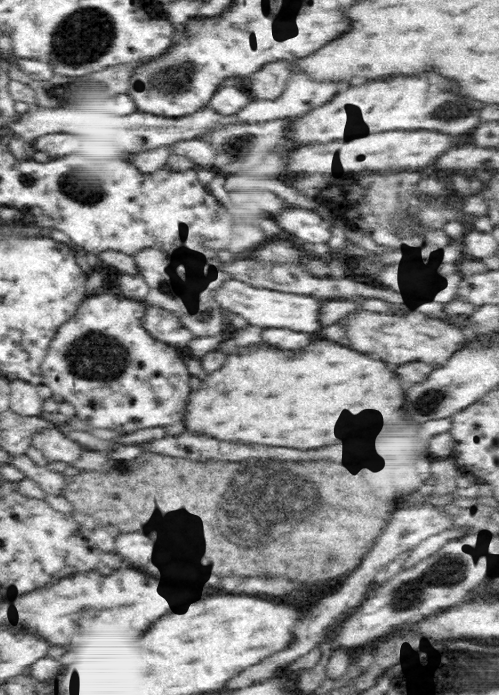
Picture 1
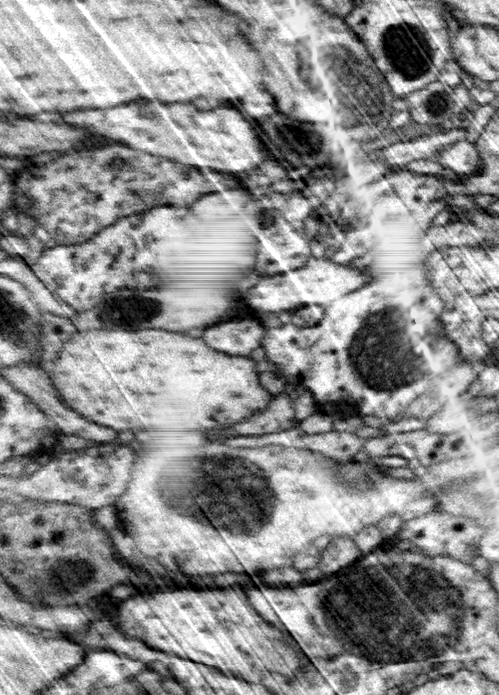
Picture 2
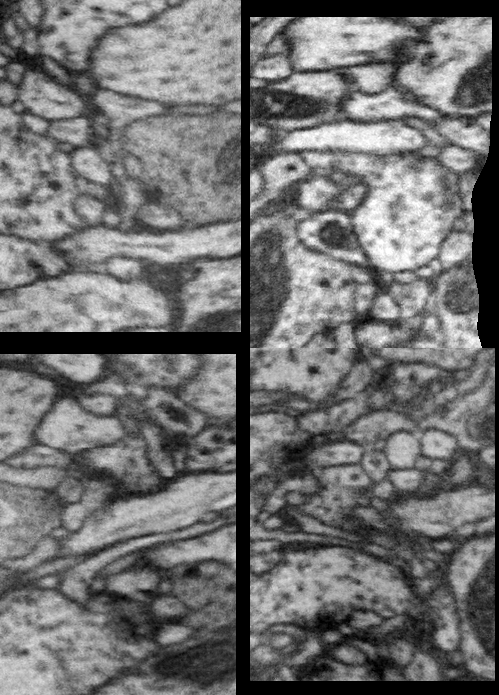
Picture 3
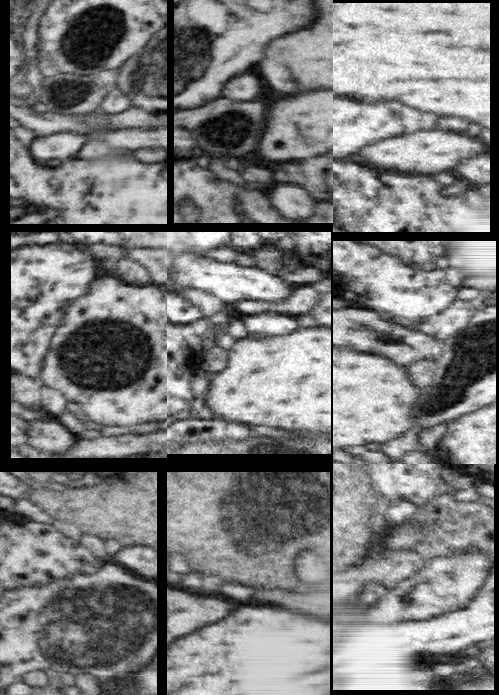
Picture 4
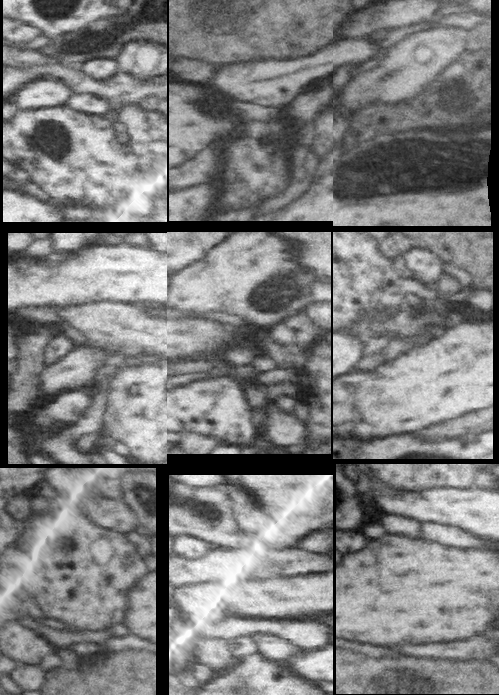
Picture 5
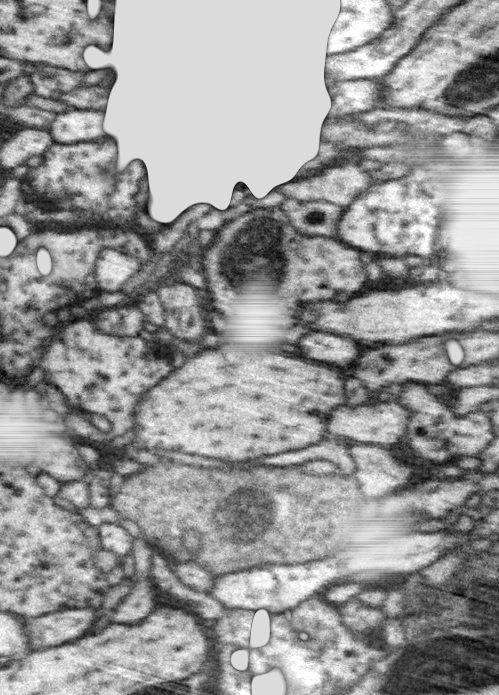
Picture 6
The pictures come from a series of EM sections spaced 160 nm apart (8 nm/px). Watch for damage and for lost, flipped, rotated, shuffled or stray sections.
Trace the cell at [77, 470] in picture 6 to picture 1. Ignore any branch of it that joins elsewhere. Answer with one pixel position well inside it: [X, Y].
[56, 447]

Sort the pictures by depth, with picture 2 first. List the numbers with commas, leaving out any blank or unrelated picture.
2, 4, 1, 5, 6, 3

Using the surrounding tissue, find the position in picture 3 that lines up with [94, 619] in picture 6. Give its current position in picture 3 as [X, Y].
[82, 254]

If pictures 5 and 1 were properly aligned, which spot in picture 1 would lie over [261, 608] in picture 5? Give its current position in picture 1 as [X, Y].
[277, 172]

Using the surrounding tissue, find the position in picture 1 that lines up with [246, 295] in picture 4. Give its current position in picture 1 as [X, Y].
[250, 311]

